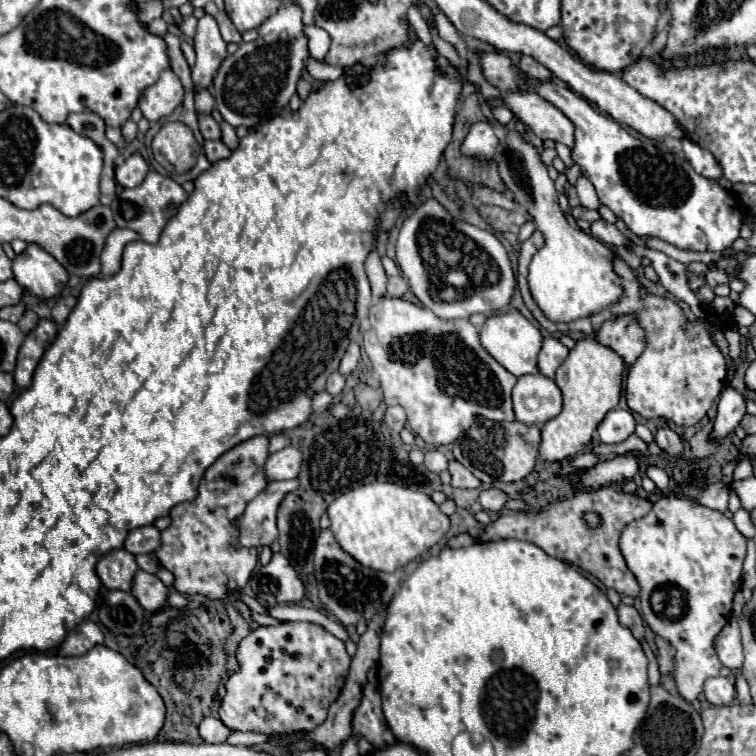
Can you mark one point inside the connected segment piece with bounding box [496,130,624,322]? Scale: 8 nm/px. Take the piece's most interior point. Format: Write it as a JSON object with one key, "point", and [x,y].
{"point":[573,276]}

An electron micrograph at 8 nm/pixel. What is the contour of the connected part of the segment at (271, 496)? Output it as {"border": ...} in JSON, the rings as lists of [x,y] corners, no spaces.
{"border":[[[298,480],[270,482],[264,492],[246,504],[244,516],[236,520],[238,538],[236,548],[264,548],[278,540],[276,510],[280,500],[298,488]]]}

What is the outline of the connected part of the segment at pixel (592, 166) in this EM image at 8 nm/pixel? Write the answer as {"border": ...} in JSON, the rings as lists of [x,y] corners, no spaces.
{"border":[[[542,82],[534,90],[572,120],[576,140],[572,148],[574,164],[586,170],[600,202],[608,206],[632,234],[640,238],[660,238],[680,250],[694,252],[722,252],[740,236],[744,206],[736,202],[730,190],[696,174],[688,160],[662,152],[652,140],[640,140],[628,134],[618,122],[596,112],[588,100],[564,84]]]}

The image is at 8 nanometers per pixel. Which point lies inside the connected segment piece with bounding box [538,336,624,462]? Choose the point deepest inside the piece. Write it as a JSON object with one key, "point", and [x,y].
{"point":[590,379]}

